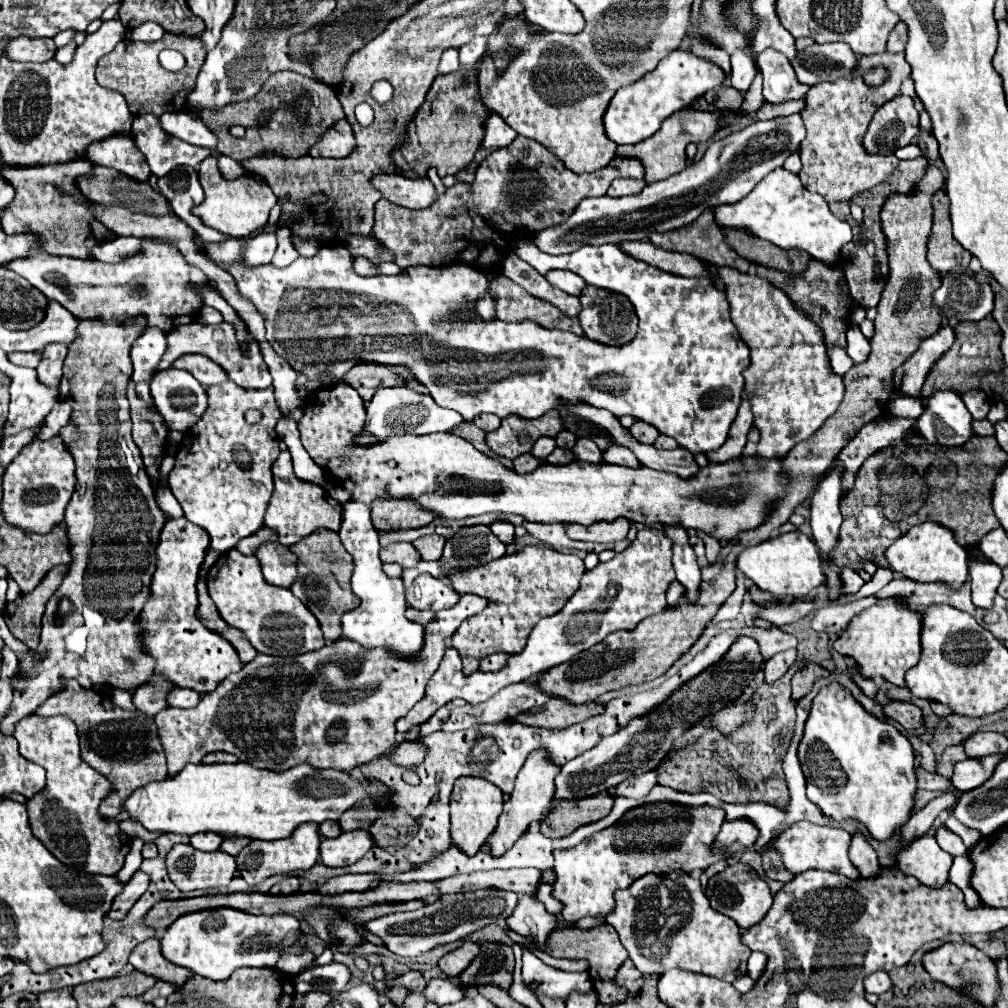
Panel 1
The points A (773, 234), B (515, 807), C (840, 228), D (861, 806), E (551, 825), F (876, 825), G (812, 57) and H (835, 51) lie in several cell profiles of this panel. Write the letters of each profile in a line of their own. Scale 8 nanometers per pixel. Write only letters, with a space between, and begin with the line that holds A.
A C
B
D F
E
G H

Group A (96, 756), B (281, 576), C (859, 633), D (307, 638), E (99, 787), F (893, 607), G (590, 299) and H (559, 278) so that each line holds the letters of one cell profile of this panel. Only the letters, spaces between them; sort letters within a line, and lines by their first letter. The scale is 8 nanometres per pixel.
A
B
C F
D
E
G
H

